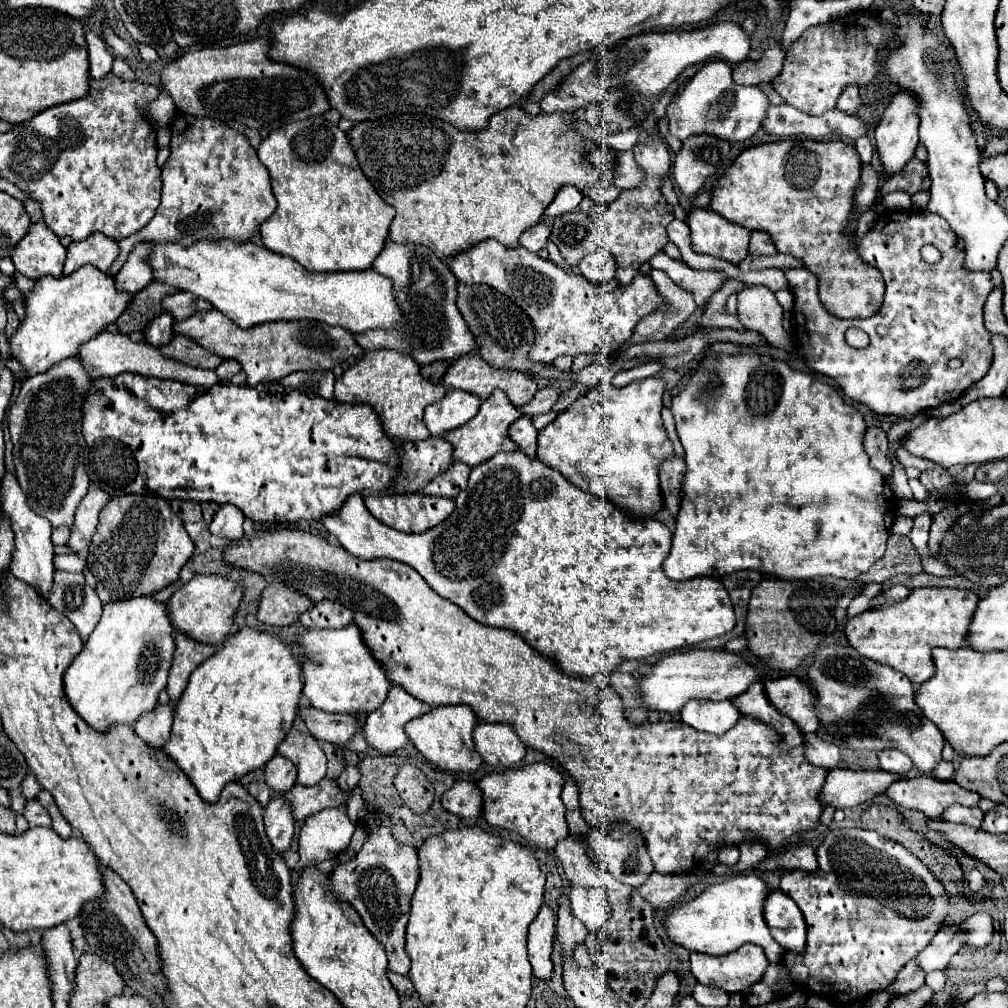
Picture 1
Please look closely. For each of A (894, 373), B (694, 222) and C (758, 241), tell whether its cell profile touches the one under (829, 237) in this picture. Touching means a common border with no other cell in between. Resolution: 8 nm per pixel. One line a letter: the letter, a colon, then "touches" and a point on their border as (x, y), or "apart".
A: touches (849, 318)
B: touches (729, 219)
C: touches (770, 237)

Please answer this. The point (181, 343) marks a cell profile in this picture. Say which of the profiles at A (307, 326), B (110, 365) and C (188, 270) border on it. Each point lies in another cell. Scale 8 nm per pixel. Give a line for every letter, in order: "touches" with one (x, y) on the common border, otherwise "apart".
A: touches (200, 344)
B: touches (182, 362)
C: apart

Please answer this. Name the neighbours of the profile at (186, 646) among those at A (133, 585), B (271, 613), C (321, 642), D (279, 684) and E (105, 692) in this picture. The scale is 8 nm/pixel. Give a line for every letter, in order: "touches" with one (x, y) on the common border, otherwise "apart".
A: apart
B: apart
C: apart
D: touches (192, 672)
E: touches (172, 660)

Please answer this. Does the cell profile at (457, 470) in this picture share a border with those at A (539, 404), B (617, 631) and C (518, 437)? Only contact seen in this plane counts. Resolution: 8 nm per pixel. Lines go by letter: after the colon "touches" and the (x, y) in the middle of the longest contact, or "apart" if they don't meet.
A: apart
B: touches (467, 483)
C: apart

